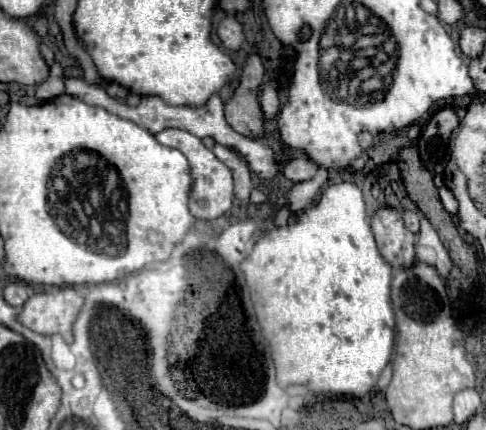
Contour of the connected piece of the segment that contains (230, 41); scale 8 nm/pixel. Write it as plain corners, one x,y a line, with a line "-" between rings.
227,16
219,22
217,26
217,36
219,40
223,42
225,48
229,50
239,50
239,46
243,44
243,30
241,30
241,24
237,22
237,18
233,16

